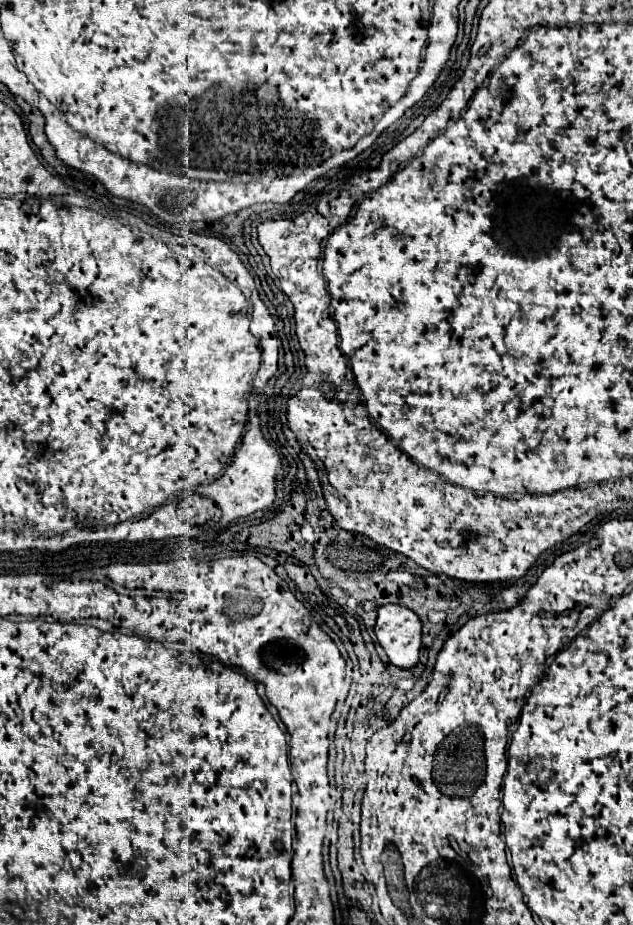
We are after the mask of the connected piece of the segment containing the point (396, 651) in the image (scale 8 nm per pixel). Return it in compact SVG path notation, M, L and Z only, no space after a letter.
M385 604L377 612L375 622L375 636L385 654L389 656L389 664L397 668L415 668L419 662L419 650L421 650L421 620L405 606L399 604Z

